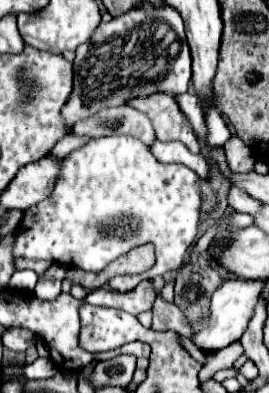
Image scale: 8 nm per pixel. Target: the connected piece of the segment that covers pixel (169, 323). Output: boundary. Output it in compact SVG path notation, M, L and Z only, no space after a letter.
M159 292L153 302L153 326L151 328L153 330L173 330L187 338L191 338L191 334L193 334L191 326L183 318L183 312L177 306L173 306L171 302L165 302Z

